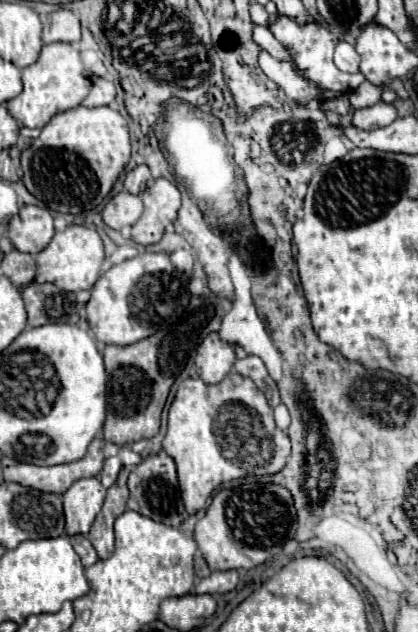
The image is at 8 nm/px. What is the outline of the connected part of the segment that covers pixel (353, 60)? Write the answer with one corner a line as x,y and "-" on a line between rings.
340,41
336,47
336,53
334,53
334,63
340,71
356,73
360,67
360,55
356,53
356,49
350,43

